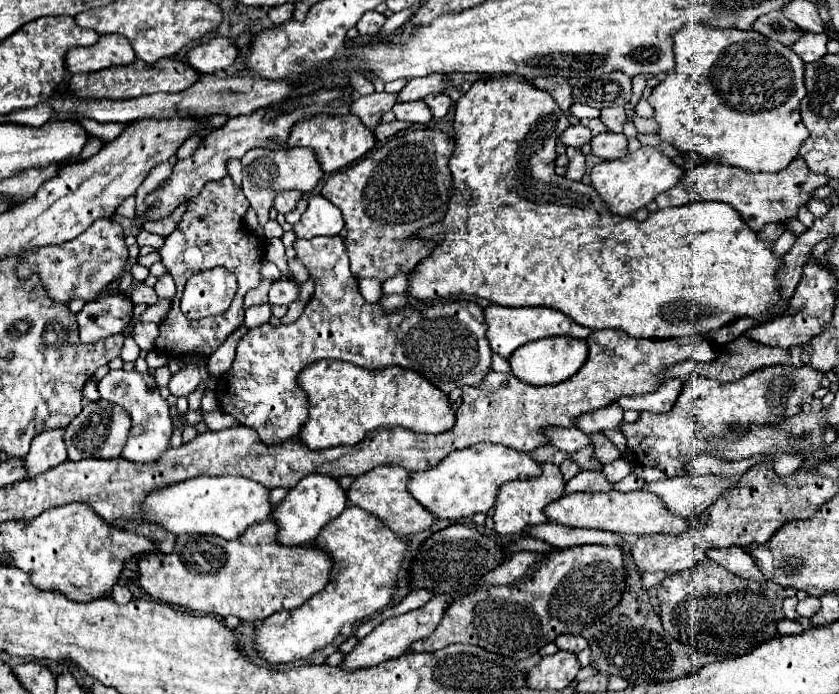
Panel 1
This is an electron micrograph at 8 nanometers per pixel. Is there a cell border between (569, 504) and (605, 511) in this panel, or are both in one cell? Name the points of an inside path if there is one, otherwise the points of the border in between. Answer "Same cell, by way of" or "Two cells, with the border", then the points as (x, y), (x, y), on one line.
Same cell, by way of (588, 518)

